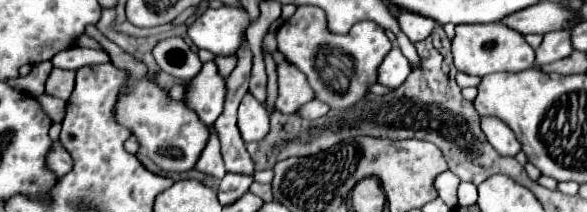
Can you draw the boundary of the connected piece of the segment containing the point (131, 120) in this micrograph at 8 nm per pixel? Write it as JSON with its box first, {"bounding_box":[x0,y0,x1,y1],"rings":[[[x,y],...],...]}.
{"bounding_box":[86,25,210,171],"rings":[[[95,25],[86,27],[86,34],[102,47],[108,47],[110,59],[116,63],[114,67],[128,73],[126,83],[122,85],[122,91],[118,95],[118,103],[114,107],[114,119],[118,125],[132,131],[136,141],[140,143],[140,149],[146,151],[146,155],[162,169],[162,171],[190,171],[196,161],[200,159],[200,153],[206,147],[206,139],[210,137],[208,127],[190,111],[186,101],[174,101],[168,95],[168,89],[162,89],[156,85],[156,81],[148,75],[148,67],[136,59],[134,55],[120,49],[116,43],[107,39]]]}

